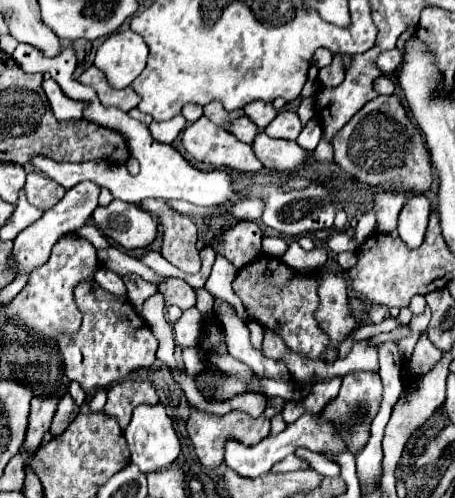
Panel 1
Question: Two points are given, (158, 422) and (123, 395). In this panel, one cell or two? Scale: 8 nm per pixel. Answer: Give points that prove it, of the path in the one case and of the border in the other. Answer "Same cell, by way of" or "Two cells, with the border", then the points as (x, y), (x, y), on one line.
Two cells, with the border (124, 431), (126, 431), (128, 424), (131, 422), (133, 411), (138, 406), (155, 406), (159, 403)

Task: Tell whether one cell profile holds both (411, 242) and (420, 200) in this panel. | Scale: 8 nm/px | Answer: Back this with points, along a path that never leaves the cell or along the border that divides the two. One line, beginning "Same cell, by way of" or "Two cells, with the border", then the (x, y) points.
Same cell, by way of (411, 221)

